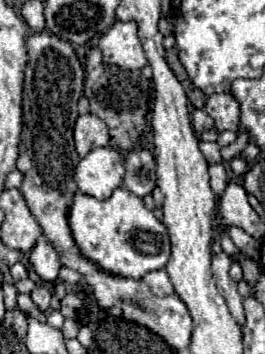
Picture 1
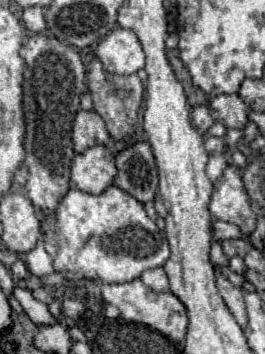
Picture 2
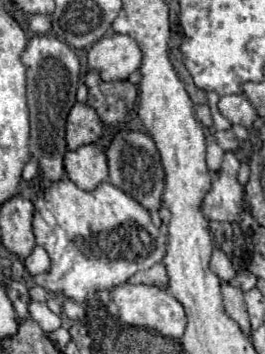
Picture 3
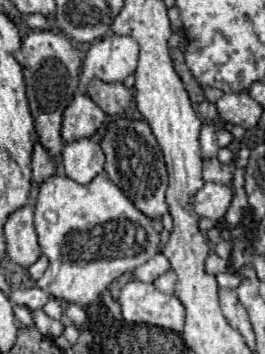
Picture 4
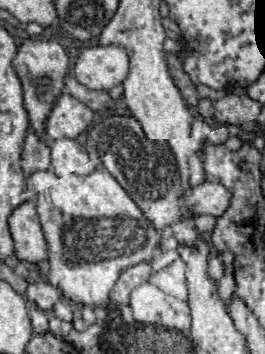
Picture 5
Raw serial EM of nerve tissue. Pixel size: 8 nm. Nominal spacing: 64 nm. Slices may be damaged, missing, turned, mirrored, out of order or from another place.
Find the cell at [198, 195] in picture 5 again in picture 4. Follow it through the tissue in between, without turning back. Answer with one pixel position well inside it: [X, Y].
[213, 201]

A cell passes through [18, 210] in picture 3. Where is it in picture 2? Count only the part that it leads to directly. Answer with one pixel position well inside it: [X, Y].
[22, 230]

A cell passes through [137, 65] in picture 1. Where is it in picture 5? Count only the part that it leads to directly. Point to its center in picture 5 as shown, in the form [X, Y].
[99, 68]

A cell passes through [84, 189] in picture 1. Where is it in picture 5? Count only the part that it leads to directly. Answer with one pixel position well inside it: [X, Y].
[69, 159]

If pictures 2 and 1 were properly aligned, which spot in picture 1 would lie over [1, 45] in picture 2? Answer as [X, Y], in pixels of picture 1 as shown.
[4, 44]

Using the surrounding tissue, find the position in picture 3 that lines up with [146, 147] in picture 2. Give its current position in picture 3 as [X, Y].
[147, 147]

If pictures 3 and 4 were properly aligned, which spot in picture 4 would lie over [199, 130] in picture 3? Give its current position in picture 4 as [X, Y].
[196, 130]

